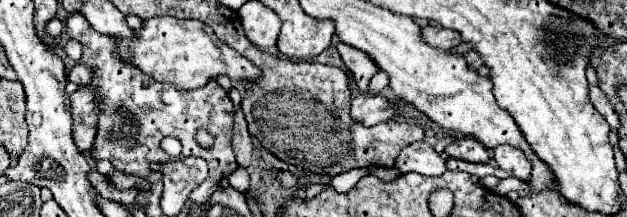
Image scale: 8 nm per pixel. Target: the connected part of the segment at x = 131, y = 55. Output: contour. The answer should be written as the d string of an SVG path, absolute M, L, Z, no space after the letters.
M171 16L151 18L139 30L137 40L117 38L117 46L119 54L127 62L139 66L145 74L161 82L173 82L187 90L205 86L211 78L217 76L229 76L233 82L253 82L261 78L261 70L253 62L223 44L215 36L213 28L201 24L199 20L177 20Z

